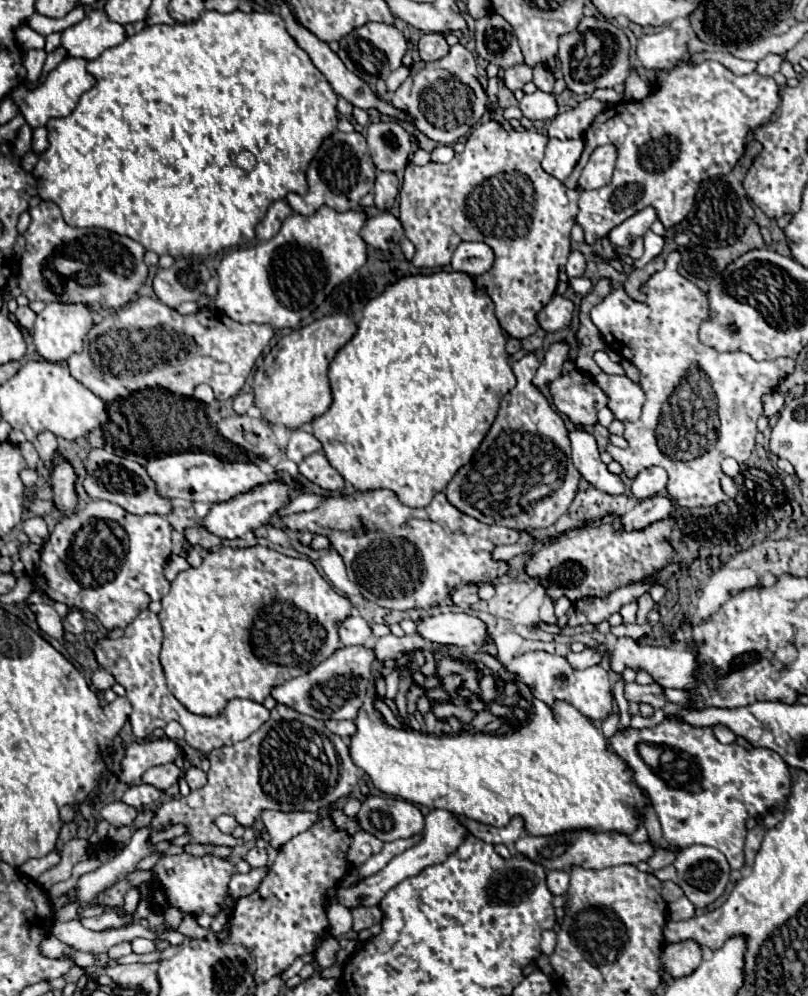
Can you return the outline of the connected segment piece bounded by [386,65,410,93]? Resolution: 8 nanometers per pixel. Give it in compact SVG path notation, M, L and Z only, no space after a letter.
M400 65L388 79L386 79L386 87L388 87L388 91L392 93L392 91L396 91L398 87L400 87L400 83L406 79L410 75L410 67L404 67L404 65Z

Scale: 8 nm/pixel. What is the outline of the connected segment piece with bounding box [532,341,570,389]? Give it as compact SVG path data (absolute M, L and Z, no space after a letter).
M562 341L550 345L550 349L544 355L542 367L538 367L538 371L536 371L534 379L532 379L532 383L538 389L546 387L548 383L552 383L562 373L562 365L564 365L564 361L568 357L568 349L570 349L568 343L562 343Z

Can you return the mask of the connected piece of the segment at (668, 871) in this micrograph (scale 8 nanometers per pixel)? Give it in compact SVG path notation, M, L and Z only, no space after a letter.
M692 845L686 849L680 849L676 855L676 861L660 871L652 871L660 881L674 881L676 885L682 887L684 895L700 909L708 907L710 903L714 903L726 889L728 883L728 875L730 875L730 865L726 861L726 857L714 849L714 847L704 847L704 845Z

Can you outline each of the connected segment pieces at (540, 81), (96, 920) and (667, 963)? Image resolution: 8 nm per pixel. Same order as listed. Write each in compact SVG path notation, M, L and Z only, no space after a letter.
M534 65L532 71L534 71L534 79L532 79L534 85L536 85L538 89L546 91L546 93L552 93L552 83L554 83L554 79L552 79L550 69L548 69L546 65Z
M108 907L102 915L90 917L90 919L80 919L80 921L90 931L106 931L106 929L120 929L120 927L134 925L134 915L132 913L124 913L122 909Z
M692 939L670 943L662 951L662 971L666 979L678 979L692 973L702 963L702 947Z

